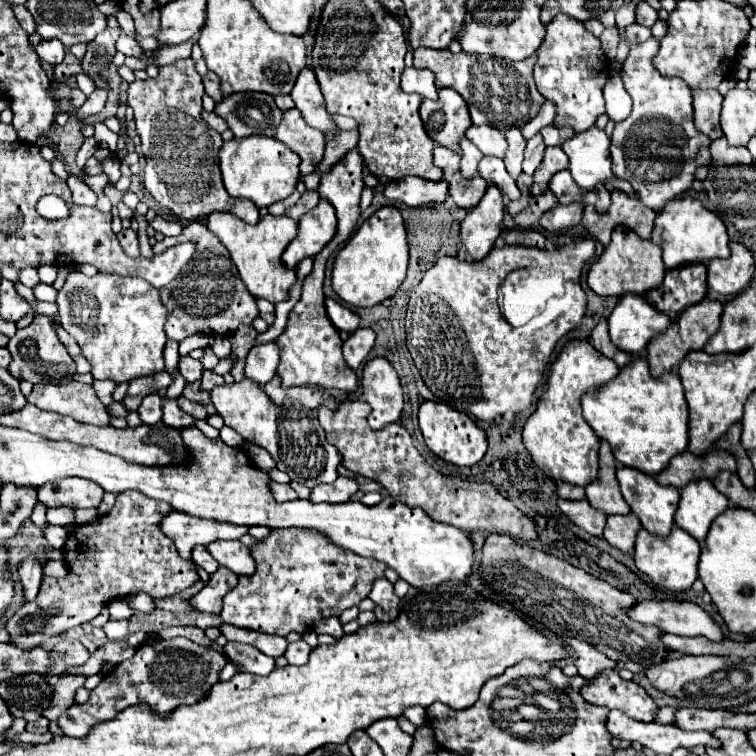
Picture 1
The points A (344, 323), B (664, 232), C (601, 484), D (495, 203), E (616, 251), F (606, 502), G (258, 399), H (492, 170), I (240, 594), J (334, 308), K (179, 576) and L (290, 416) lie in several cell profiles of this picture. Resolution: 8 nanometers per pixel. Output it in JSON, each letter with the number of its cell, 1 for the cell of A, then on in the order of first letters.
{"A":1,"B":2,"C":3,"D":4,"E":5,"F":3,"G":6,"H":7,"I":8,"J":1,"K":9,"L":6}

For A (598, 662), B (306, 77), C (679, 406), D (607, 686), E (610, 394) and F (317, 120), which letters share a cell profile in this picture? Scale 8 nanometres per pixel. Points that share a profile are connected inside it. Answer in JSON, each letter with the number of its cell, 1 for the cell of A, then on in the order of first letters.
{"A":1,"B":2,"C":3,"D":4,"E":3,"F":2}

